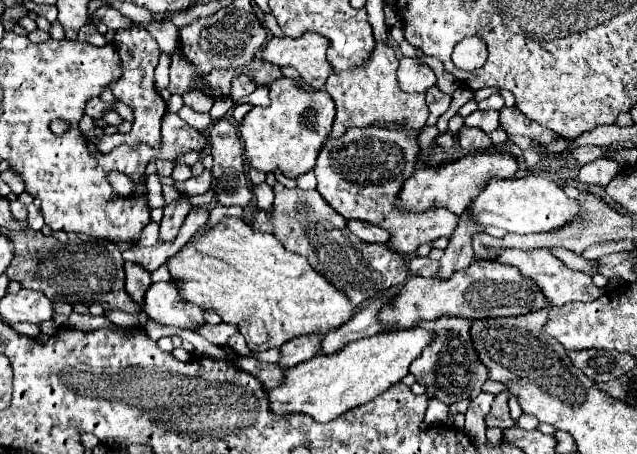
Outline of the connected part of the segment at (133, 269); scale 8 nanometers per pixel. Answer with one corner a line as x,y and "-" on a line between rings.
125,262
125,290
135,302
143,302
143,294
149,288
149,282
151,274
143,266
135,262

